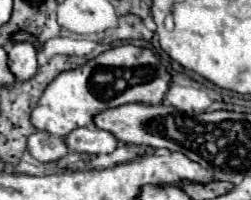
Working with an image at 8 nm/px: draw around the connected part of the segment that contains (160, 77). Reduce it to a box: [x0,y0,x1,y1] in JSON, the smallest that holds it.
[32,45,168,137]

